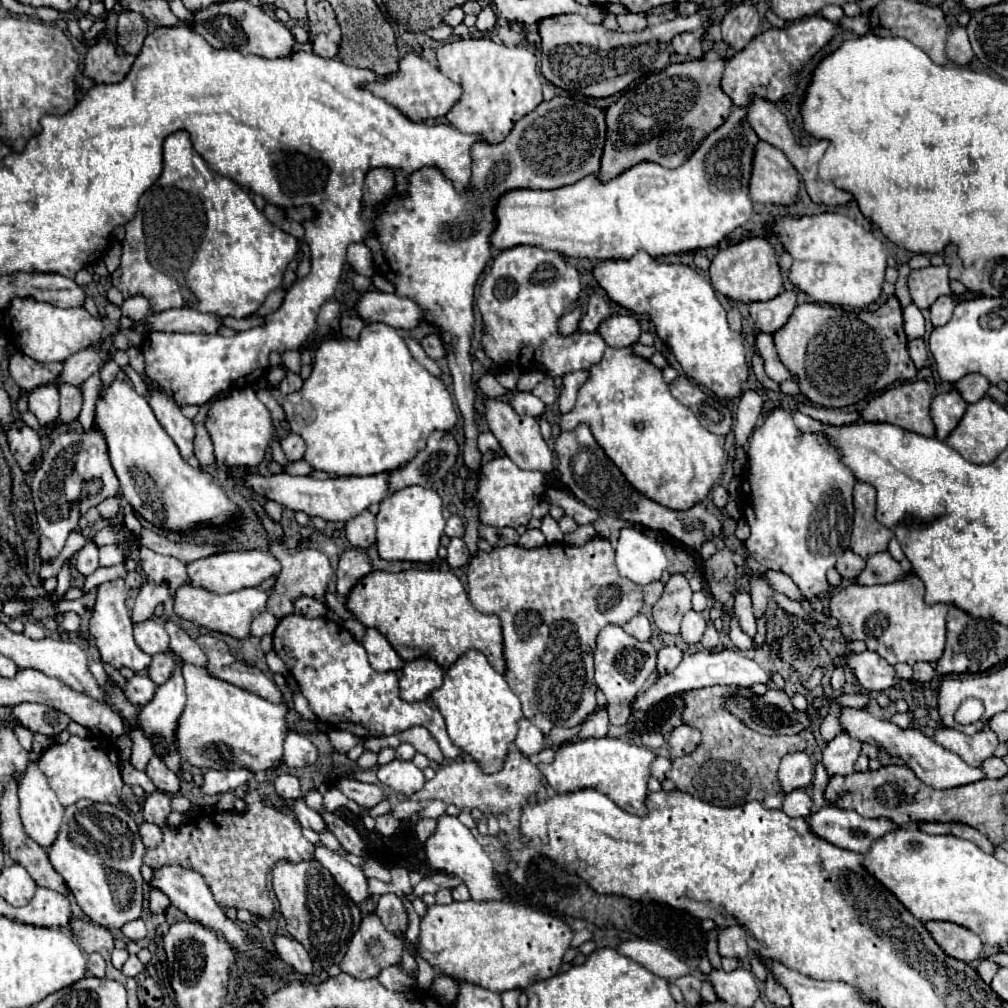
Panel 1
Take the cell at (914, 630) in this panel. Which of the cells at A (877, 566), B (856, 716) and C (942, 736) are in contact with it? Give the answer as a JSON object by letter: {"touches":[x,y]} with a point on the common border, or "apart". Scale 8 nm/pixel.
{"A":{"touches":[879,584]},"B":"apart","C":"apart"}

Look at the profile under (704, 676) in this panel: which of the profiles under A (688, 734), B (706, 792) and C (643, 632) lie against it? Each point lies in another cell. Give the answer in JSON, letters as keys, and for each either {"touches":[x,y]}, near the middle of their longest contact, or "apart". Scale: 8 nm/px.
{"A":"apart","B":{"touches":[718,685]},"C":"apart"}

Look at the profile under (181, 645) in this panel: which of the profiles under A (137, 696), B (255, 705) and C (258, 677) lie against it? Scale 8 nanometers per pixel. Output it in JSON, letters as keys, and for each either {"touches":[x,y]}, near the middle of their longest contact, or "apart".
{"A":"apart","B":{"touches":[184,660]},"C":{"touches":[200,649]}}

